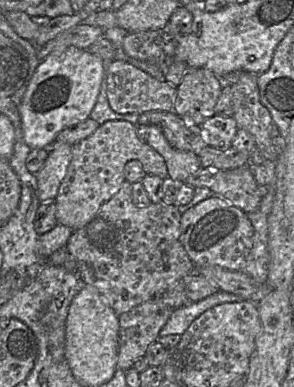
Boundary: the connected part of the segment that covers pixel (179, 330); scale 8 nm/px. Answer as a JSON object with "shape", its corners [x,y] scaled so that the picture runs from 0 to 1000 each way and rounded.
{"shape":[[[741,749],[728,760],[660,783],[595,798],[568,835],[548,850],[541,868],[612,866],[639,850],[650,835],[687,809],[755,783],[827,778],[810,762]]]}

